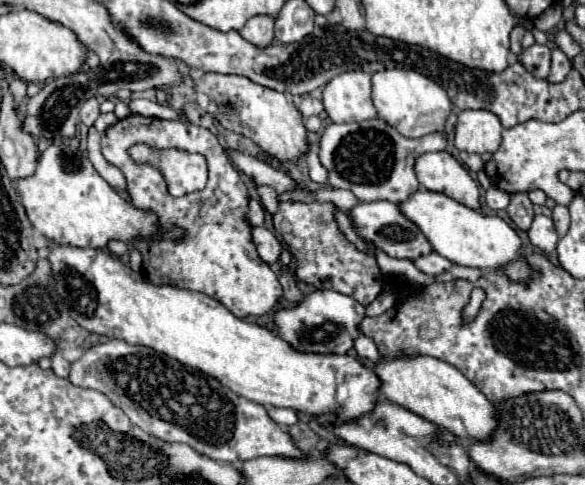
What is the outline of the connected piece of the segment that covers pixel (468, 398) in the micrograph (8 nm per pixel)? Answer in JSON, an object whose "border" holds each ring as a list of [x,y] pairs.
{"border":[[[412,356],[412,358],[382,358],[374,372],[382,380],[382,396],[394,404],[408,408],[410,412],[434,422],[436,426],[452,432],[460,440],[486,442],[494,436],[498,428],[498,412],[492,402],[454,366],[430,358],[430,356]]]}

